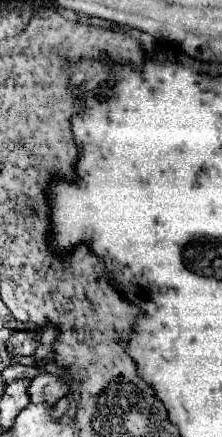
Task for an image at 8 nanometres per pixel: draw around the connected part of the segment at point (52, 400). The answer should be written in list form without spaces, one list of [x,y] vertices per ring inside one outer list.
[[[38,374],[28,386],[28,396],[30,402],[34,404],[54,406],[62,396],[66,396],[66,392],[68,392],[66,382],[50,374]]]

